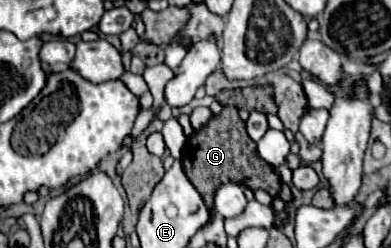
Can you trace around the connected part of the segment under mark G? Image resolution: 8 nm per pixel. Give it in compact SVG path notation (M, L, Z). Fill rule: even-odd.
M224 106L218 116L212 116L206 126L202 126L196 134L192 134L186 140L186 148L182 152L182 166L194 188L202 194L204 202L210 206L210 210L214 190L224 182L238 182L250 186L252 190L262 188L272 198L276 198L280 192L280 176L276 168L266 164L258 156L256 142L246 134L246 124L240 120L238 108L234 106Z

